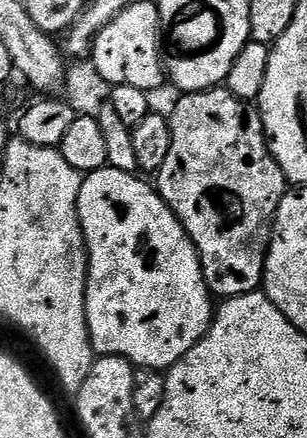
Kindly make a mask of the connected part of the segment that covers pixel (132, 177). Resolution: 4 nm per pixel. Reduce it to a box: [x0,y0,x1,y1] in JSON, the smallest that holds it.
[78,166,216,370]

